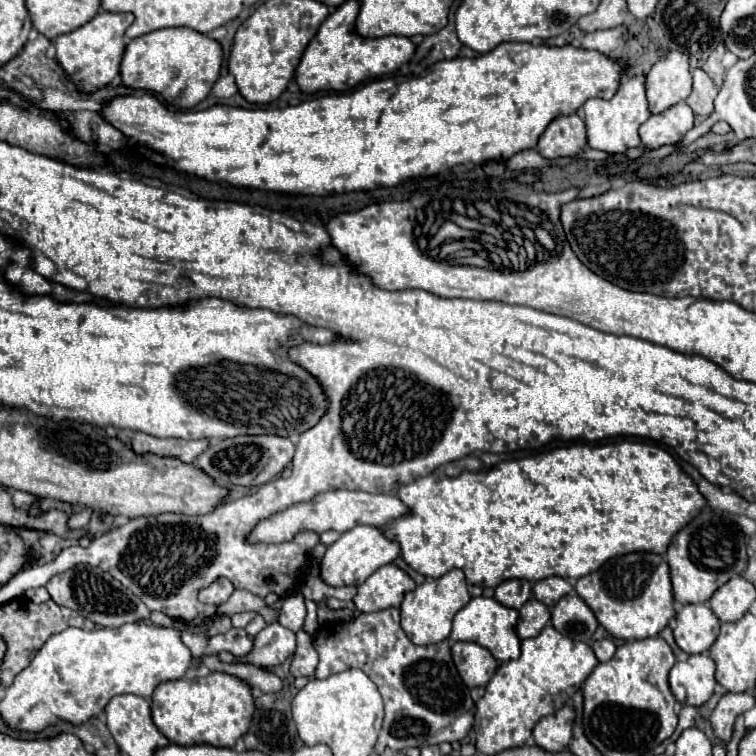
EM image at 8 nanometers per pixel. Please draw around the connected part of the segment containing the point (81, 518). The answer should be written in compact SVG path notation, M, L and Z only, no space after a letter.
M84 508L84 510L80 510L78 514L72 514L72 516L70 516L70 528L72 528L72 530L84 528L84 526L90 522L90 516L92 516L92 510L90 510L90 508Z

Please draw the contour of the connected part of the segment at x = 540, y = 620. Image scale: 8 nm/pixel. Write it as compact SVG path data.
M530 598L520 610L518 610L520 618L518 618L518 626L516 632L518 636L524 638L534 638L540 634L540 630L550 622L550 610L538 602L536 598Z

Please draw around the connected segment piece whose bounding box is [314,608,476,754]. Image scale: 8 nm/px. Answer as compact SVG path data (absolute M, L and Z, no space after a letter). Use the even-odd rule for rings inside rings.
M386 608L382 612L360 614L350 622L326 624L314 638L314 648L320 656L316 678L328 678L332 674L358 668L380 690L386 706L384 724L378 734L376 752L384 748L406 750L410 746L424 746L430 736L452 724L464 712L474 712L468 686L456 672L450 646L446 640L416 646L408 640L400 628L400 610Z

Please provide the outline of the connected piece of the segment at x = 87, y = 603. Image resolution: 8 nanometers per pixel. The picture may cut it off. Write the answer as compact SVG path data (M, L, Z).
M80 564L62 574L56 574L46 584L46 588L58 606L66 606L98 626L114 628L138 620L150 622L150 610L142 604L142 600L138 600L138 596L134 596L132 592L128 596L128 588L124 588L118 580L114 580L108 572L102 572L100 568L90 568L88 564Z

